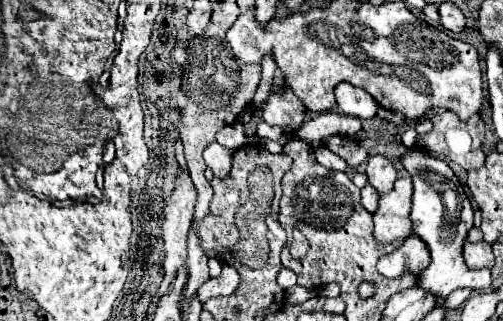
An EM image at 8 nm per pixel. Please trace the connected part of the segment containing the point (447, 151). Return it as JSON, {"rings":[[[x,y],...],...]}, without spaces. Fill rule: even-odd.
{"rings":[[[443,111],[443,113],[433,115],[431,121],[433,121],[433,129],[429,133],[425,133],[425,135],[419,135],[417,137],[417,145],[425,147],[427,151],[431,151],[433,155],[437,155],[443,161],[455,161],[455,163],[459,163],[466,171],[483,165],[485,153],[481,149],[481,143],[485,139],[485,123],[483,123],[481,115],[471,117],[465,125],[461,125],[457,121],[457,117],[453,117],[453,113]],[[471,153],[475,153],[475,155],[471,155]]]}

